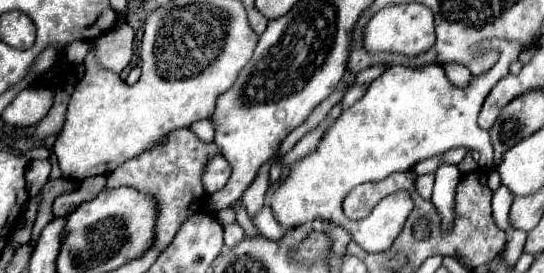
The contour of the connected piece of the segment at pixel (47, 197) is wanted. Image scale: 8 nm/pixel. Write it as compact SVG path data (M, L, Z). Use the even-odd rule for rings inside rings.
M59 178L59 180L49 180L41 190L39 190L39 209L35 223L33 224L31 238L33 242L39 238L41 231L52 219L53 200L61 194L73 192L79 188L79 182L73 182L69 178Z

